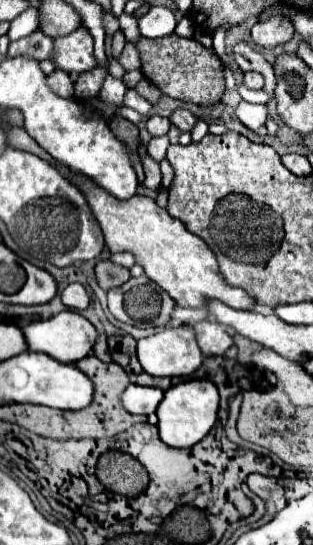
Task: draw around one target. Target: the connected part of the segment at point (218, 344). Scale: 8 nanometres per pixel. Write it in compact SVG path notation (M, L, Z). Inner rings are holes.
M210 319L196 323L194 333L200 349L210 355L224 355L226 349L232 345L232 337L226 333L224 325Z

